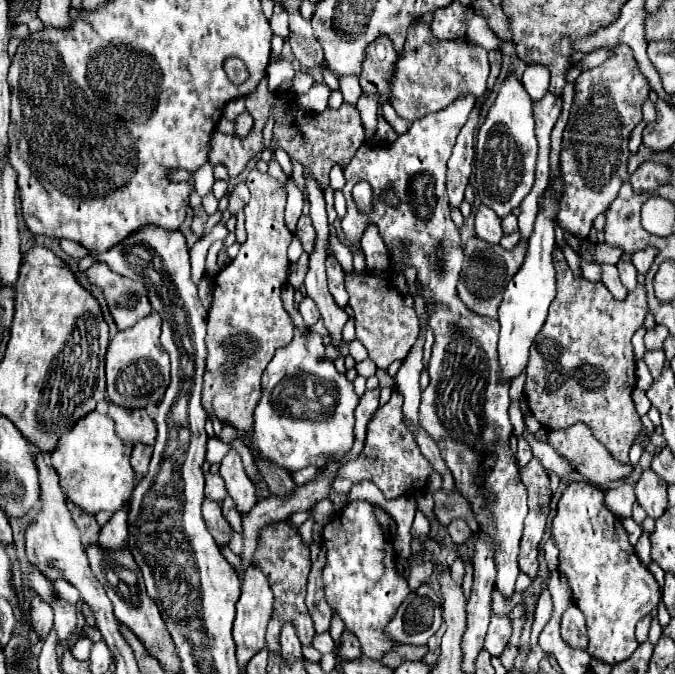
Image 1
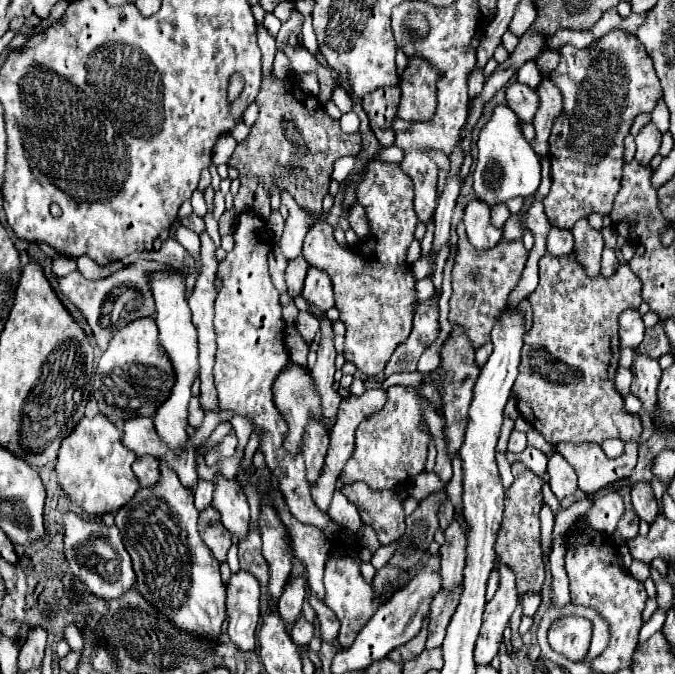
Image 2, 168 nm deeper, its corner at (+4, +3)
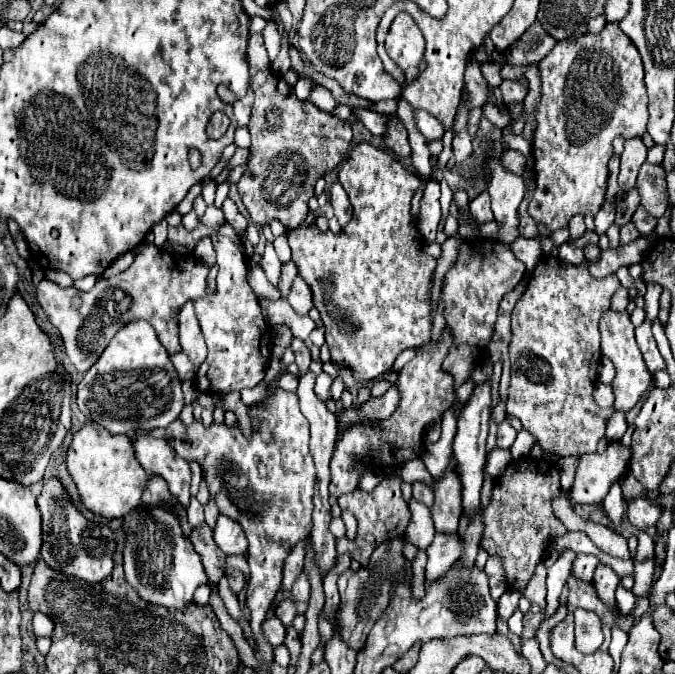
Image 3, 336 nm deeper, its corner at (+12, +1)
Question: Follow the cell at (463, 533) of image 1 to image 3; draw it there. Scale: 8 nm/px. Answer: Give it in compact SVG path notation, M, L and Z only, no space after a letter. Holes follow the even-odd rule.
M414 482L412 490L414 490L414 500L418 500L418 502L426 504L428 508L432 508L434 492L432 492L432 488L430 488L430 486L426 486L426 484L422 484L422 482Z

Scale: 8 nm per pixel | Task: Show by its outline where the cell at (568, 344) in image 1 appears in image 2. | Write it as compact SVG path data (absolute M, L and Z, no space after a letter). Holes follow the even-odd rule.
M552 256L540 258L540 282L538 288L528 296L534 310L534 324L524 336L520 374L514 384L516 402L520 414L550 442L572 442L602 444L608 438L620 438L624 442L638 442L642 424L638 416L624 410L624 400L612 388L612 380L618 368L620 338L618 338L618 314L626 308L638 308L642 304L640 278L630 266L620 266L614 276L590 278L586 270L576 262L576 256Z

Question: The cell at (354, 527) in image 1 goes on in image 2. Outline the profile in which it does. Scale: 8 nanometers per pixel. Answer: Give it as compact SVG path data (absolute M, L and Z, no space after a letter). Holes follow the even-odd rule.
M352 552L346 558L330 558L326 562L326 572L324 572L324 586L326 586L324 602L336 614L336 618L340 620L338 644L344 646L344 648L348 648L354 642L354 636L360 632L360 628L372 618L372 614L388 598L388 594L386 596L376 596L372 592L372 586L364 582L358 566L360 566L360 558L358 558L356 552Z

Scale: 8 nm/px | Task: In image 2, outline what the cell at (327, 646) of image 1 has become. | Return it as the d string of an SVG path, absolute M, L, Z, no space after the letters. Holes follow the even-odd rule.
M302 616L296 620L296 624L292 624L292 628L290 628L290 638L292 638L292 642L294 644L310 644L310 640L312 640L312 636L314 636L314 626L310 624L310 622L306 622Z

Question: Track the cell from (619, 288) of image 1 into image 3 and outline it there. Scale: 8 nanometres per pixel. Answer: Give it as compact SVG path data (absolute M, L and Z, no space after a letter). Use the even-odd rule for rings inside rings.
M576 214L576 218L570 220L570 238L572 240L578 240L582 238L586 232L586 226L584 226L584 218L580 214Z

